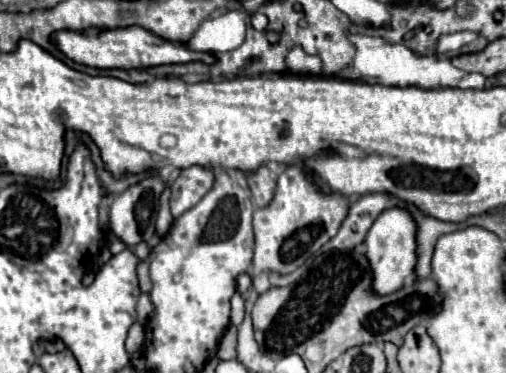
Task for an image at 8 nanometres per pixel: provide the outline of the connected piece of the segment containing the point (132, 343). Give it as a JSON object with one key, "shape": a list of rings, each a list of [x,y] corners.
{"shape":[[[136,322],[132,325],[132,328],[130,328],[128,332],[128,336],[125,342],[126,352],[128,352],[128,354],[134,354],[134,352],[138,352],[138,350],[142,348],[144,341],[144,326]]]}

